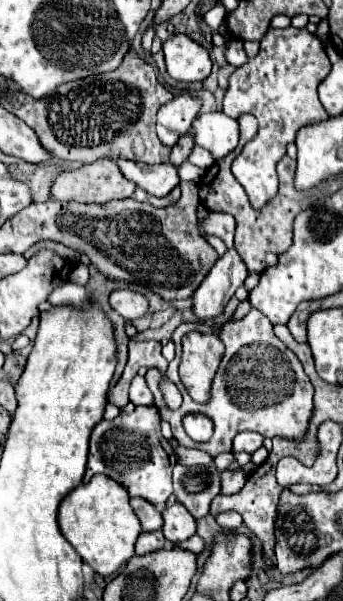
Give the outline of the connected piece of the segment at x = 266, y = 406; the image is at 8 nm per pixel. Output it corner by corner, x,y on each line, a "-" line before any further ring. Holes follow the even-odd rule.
251,309
243,319
239,319
239,321
229,319
219,329
209,327
205,323
179,325
171,339
177,345
177,353
175,353
175,359
169,363
165,375
171,377
171,381
179,387
179,391
183,395
181,409
177,409
177,411
167,409
163,395
159,391
159,381
163,377
159,369
149,369
145,379
155,397
155,407
159,411
161,419
169,421
169,425
173,429
173,437
179,445
191,447
191,449
201,449
201,451
209,453
211,457
217,457
223,451
231,451
231,441
241,431
255,431
255,433
261,433
263,437
279,435
279,437
289,437
289,439
301,439
305,435
307,423
309,423
309,417
313,411
313,385
307,379
297,355
293,351
289,351
275,337
273,325
269,323
269,319
263,313
259,313
257,309
-
191,331
215,333
225,345
223,359
219,363
219,369
217,369
213,385
211,385
211,397
203,405
199,405
199,403
195,403
195,399
191,399
191,395
185,391
185,385
181,383
179,371
177,371
179,361
181,361
181,339
-
191,411
209,415
213,419
215,433
209,443
195,443
185,433
185,429
181,425
181,417

